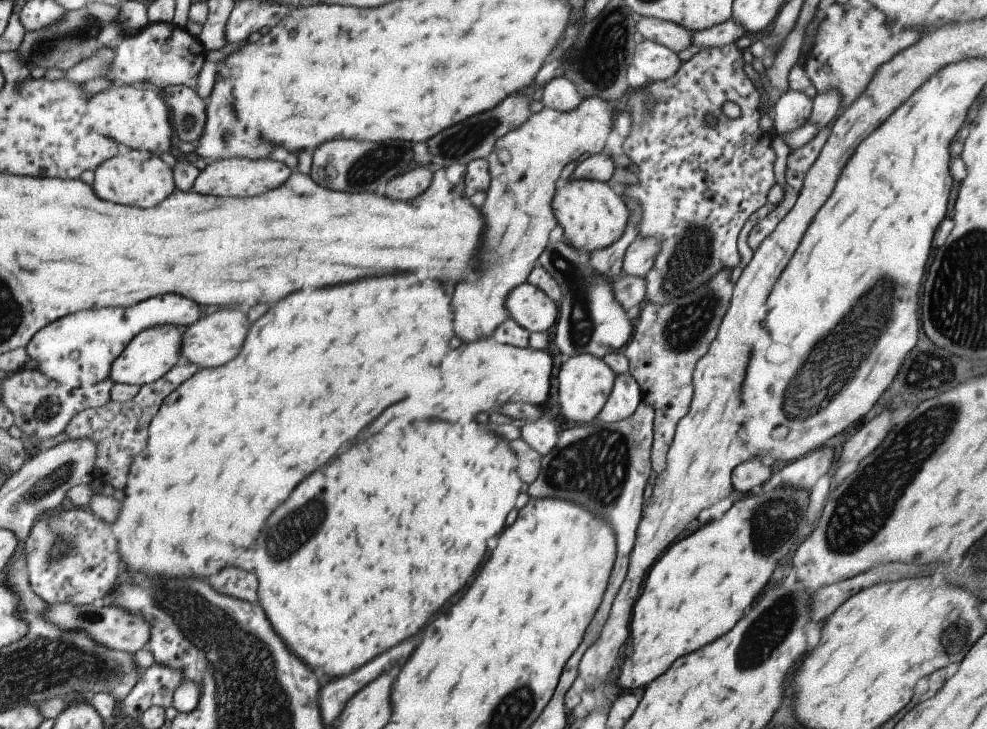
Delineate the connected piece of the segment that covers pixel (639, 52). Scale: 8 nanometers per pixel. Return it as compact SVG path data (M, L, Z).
M643 39L634 46L633 66L645 74L647 82L664 81L678 71L682 63L676 53L657 41Z

